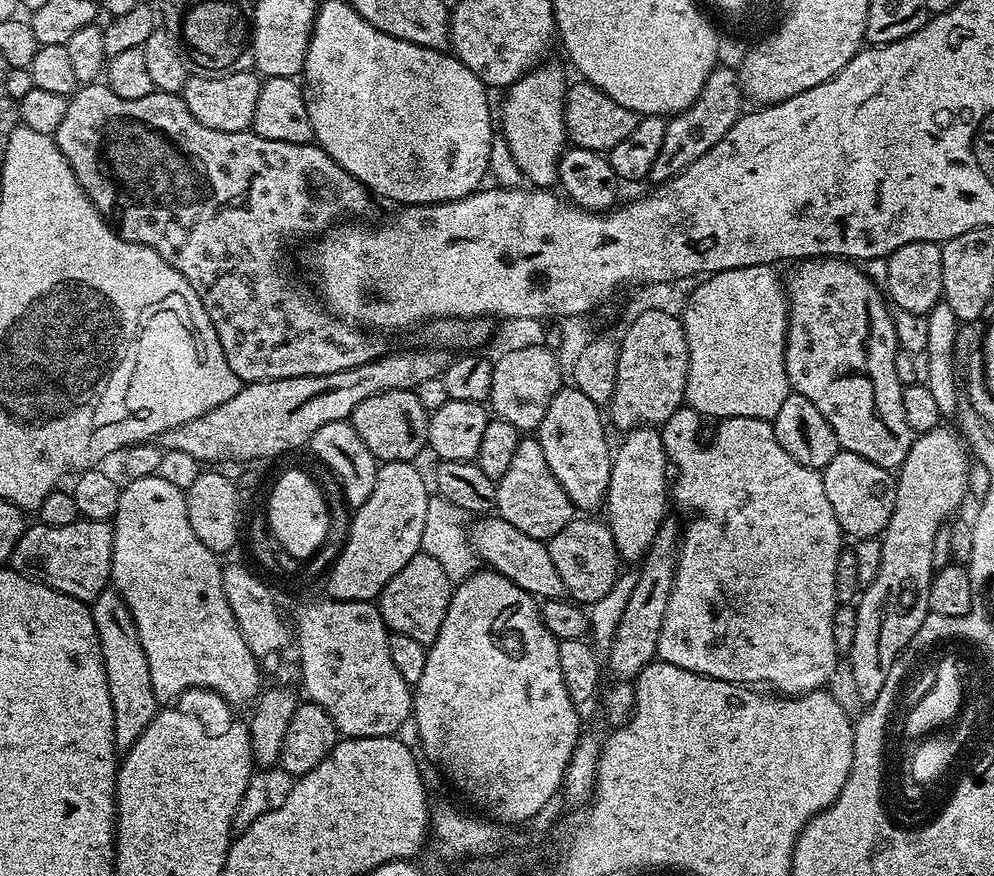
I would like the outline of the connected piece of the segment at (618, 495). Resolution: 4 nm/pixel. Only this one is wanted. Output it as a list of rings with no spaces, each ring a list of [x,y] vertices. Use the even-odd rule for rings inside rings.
[[[641,426],[633,428],[623,437],[620,445],[615,445],[606,497],[606,523],[614,538],[616,554],[621,561],[640,562],[654,542],[654,534],[669,515],[670,504],[670,461],[660,437],[660,428]]]

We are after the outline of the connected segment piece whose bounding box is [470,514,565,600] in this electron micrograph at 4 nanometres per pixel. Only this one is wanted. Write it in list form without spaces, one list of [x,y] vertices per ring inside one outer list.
[[[498,514],[480,518],[475,528],[471,531],[470,539],[472,548],[475,549],[477,557],[484,560],[491,571],[510,578],[522,590],[526,590],[537,598],[544,600],[558,600],[565,595],[562,578],[558,578],[558,570],[554,570],[554,561],[550,559],[548,545],[538,538],[530,538],[530,534],[522,534],[515,526],[510,526]]]

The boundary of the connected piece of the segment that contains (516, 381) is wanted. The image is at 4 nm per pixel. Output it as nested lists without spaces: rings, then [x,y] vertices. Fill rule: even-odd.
[[[537,344],[512,348],[500,357],[495,357],[492,366],[494,378],[490,380],[487,403],[495,419],[510,422],[510,426],[517,428],[521,434],[532,434],[539,429],[542,418],[546,418],[546,410],[550,410],[550,402],[554,402],[554,394],[558,394],[562,387],[557,353],[547,346]]]

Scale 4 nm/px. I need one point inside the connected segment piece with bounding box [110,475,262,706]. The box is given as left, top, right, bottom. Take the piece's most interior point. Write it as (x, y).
(171, 583)

